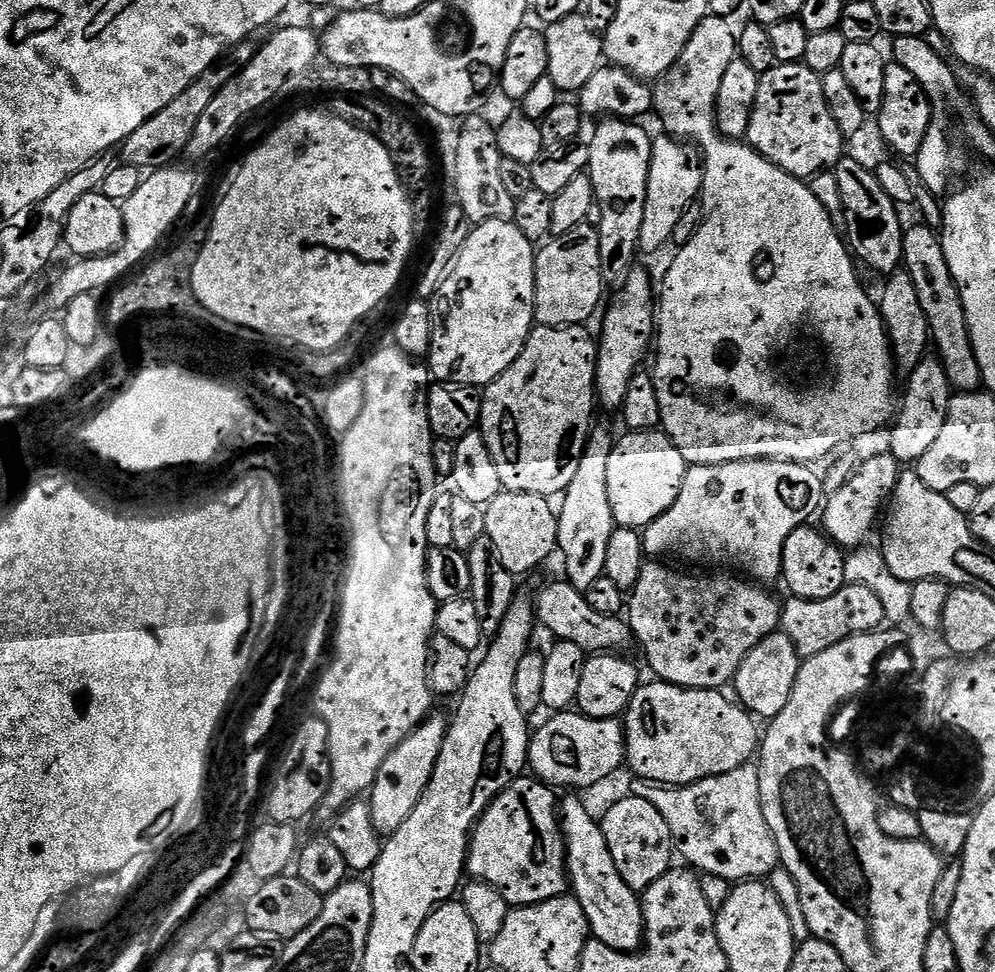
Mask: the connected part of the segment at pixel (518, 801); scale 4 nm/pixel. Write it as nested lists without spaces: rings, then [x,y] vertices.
[[[517,778],[509,788],[493,798],[492,805],[480,816],[468,841],[467,875],[494,886],[494,890],[498,890],[498,894],[502,894],[512,908],[525,908],[553,900],[565,895],[570,888],[568,850],[564,842],[564,829],[557,816],[557,793],[535,778],[524,779]]]

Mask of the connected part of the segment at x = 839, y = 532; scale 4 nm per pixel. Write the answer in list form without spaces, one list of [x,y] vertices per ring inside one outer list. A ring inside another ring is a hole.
[[[881,450],[877,456],[870,457],[865,464],[857,463],[852,477],[837,492],[831,493],[823,505],[822,528],[828,539],[844,550],[855,550],[867,545],[868,535],[871,534],[876,519],[878,519],[877,524],[881,519],[892,492],[900,480],[901,471],[902,465],[887,450]]]

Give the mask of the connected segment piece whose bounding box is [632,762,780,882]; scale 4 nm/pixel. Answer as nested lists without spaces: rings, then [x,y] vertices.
[[[755,763],[743,764],[738,770],[730,770],[730,774],[683,786],[650,784],[636,778],[632,795],[646,798],[646,802],[666,818],[675,851],[679,855],[681,852],[689,860],[687,863],[701,873],[726,878],[730,882],[763,881],[780,864],[774,834],[770,826],[766,826],[762,814],[760,770]]]

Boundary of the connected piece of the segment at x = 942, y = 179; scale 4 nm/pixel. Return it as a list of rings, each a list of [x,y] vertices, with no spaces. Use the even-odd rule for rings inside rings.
[[[897,36],[891,41],[892,56],[895,63],[906,66],[914,78],[918,78],[918,86],[928,95],[928,101],[932,103],[932,124],[928,127],[926,138],[922,142],[922,150],[914,157],[916,164],[915,175],[920,175],[919,183],[929,188],[932,192],[949,191],[948,188],[948,155],[952,152],[952,144],[948,141],[948,115],[951,112],[960,112],[966,104],[966,93],[960,86],[953,65],[947,64],[934,49],[928,45],[929,41],[922,36]]]

